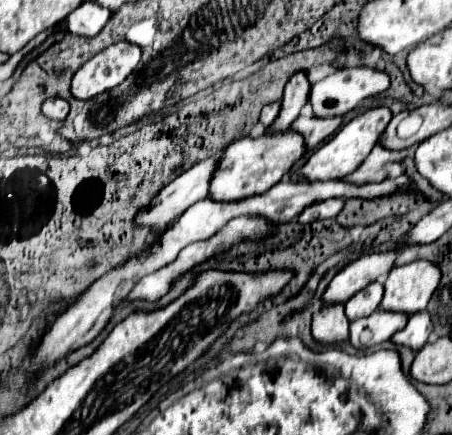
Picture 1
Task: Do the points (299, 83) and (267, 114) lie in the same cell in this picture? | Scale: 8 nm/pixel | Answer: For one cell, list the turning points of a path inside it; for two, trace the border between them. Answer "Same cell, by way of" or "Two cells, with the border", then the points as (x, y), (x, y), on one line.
Two cells, with the border (270, 129), (274, 125), (274, 122), (278, 120), (278, 116), (281, 110), (281, 102)

